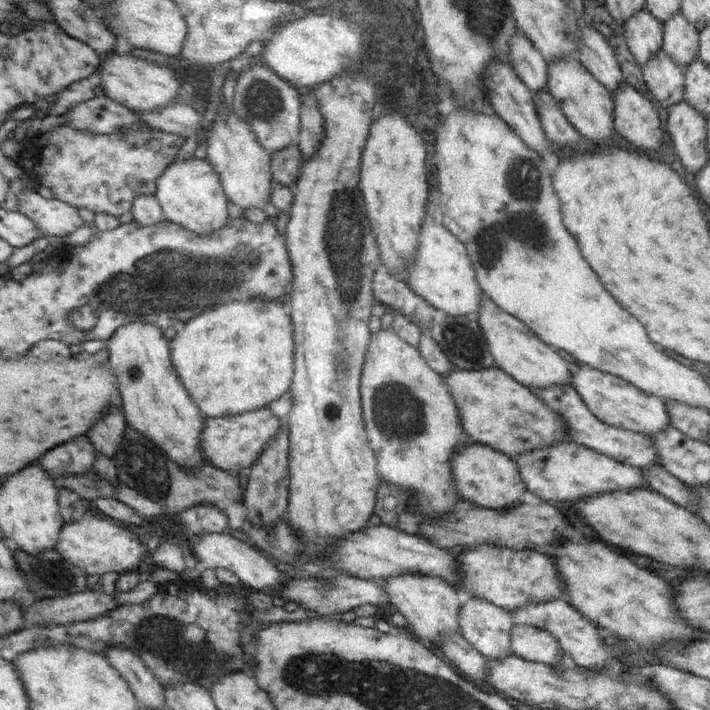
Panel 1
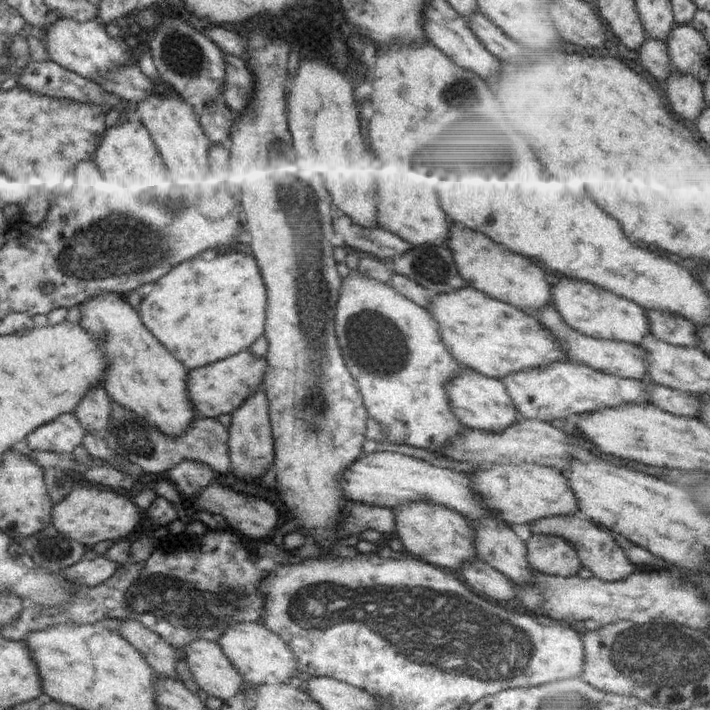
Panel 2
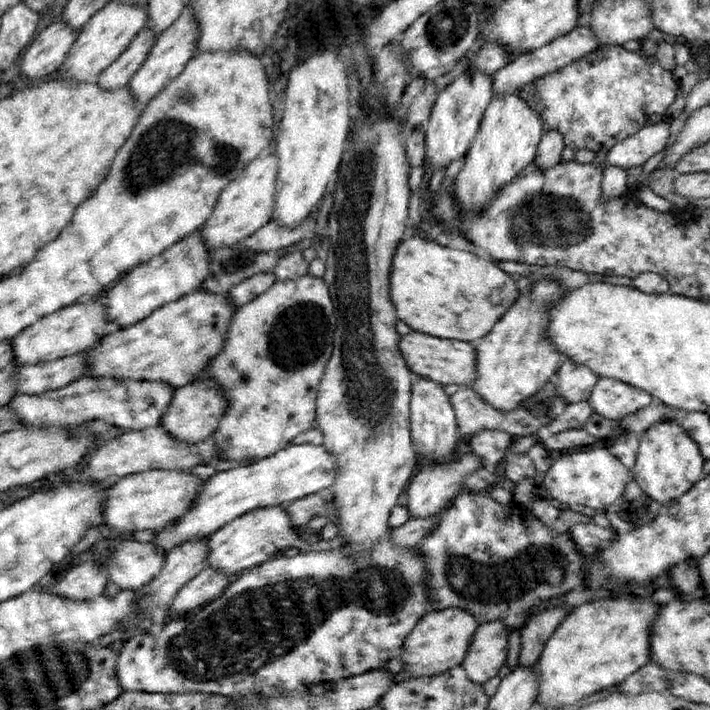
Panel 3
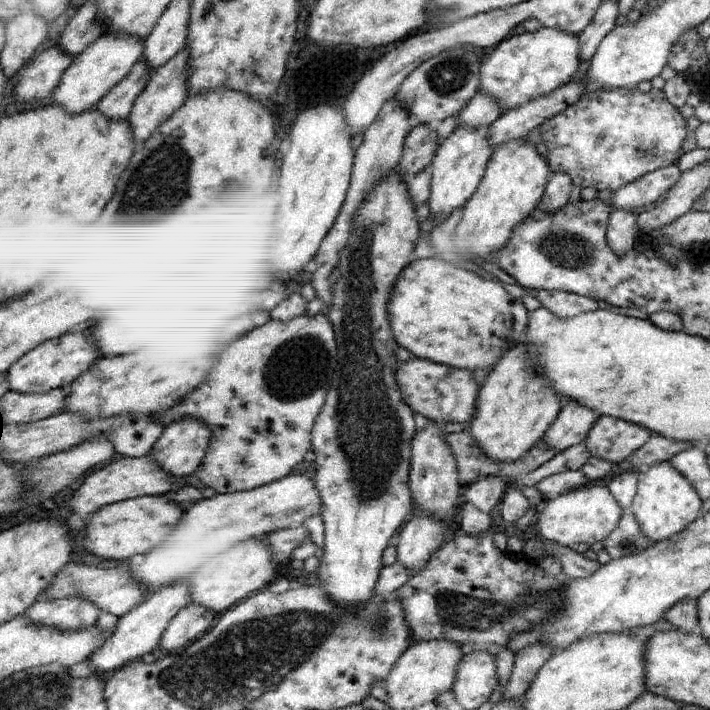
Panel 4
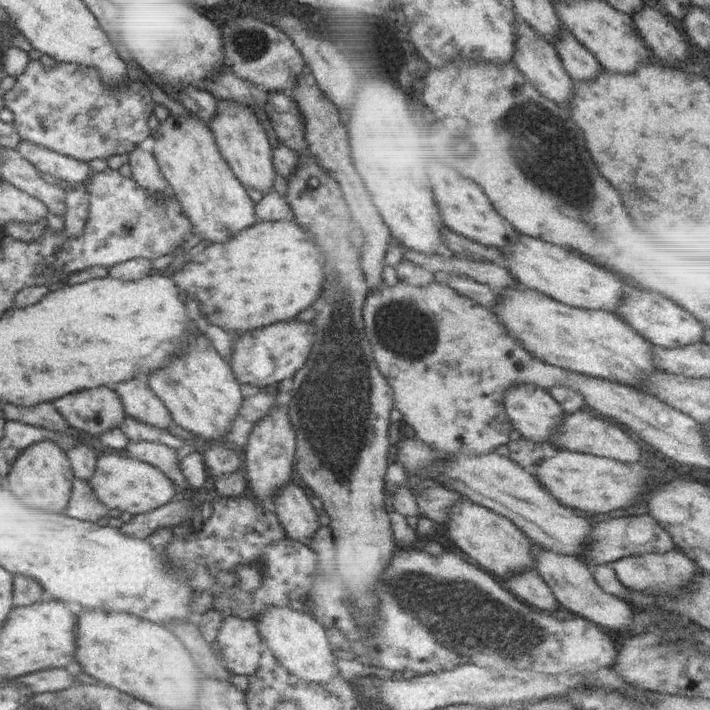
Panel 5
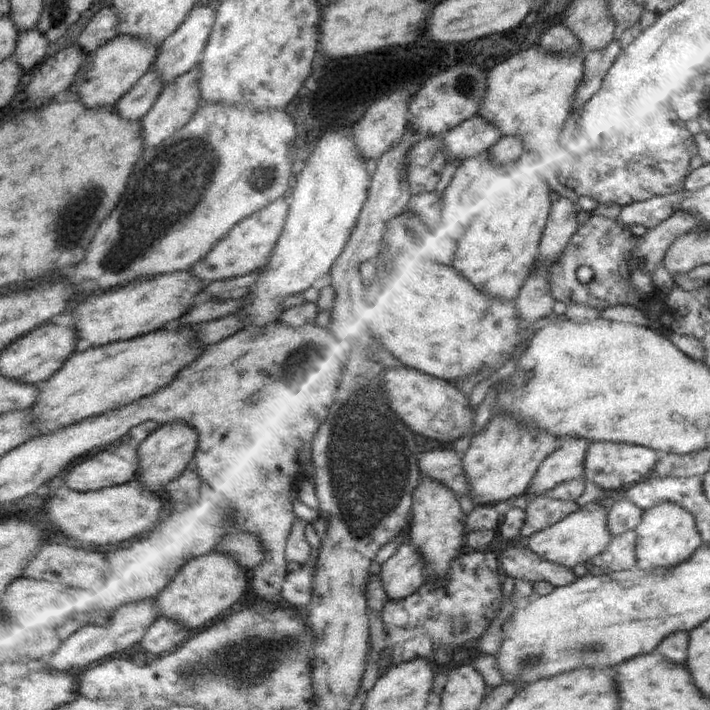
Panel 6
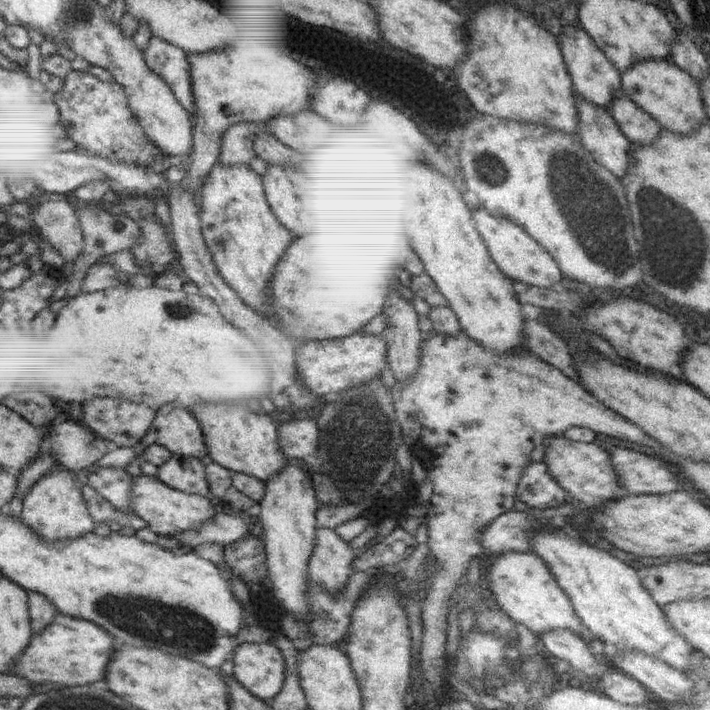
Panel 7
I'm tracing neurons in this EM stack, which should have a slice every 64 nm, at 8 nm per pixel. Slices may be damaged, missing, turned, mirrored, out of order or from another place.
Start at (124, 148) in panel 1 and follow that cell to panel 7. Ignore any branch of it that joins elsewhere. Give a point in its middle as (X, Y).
(95, 116)

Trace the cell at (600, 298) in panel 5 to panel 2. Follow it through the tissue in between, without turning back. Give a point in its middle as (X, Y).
(484, 266)

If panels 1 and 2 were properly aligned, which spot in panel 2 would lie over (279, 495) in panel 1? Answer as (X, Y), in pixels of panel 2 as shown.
(264, 433)

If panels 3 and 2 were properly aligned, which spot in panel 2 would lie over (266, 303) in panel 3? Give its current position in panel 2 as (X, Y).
(405, 311)

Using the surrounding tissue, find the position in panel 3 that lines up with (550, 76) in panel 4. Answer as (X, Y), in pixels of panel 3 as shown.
(542, 36)

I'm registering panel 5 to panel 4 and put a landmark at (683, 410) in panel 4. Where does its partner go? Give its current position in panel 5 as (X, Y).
(20, 381)

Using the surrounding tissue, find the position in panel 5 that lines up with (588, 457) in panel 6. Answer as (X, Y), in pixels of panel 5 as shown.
(122, 404)

